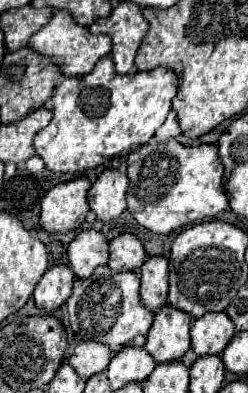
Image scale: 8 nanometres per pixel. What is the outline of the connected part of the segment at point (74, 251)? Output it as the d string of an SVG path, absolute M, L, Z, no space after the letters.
M99 231L79 233L67 249L69 269L79 279L87 279L99 265L107 263L107 239Z

